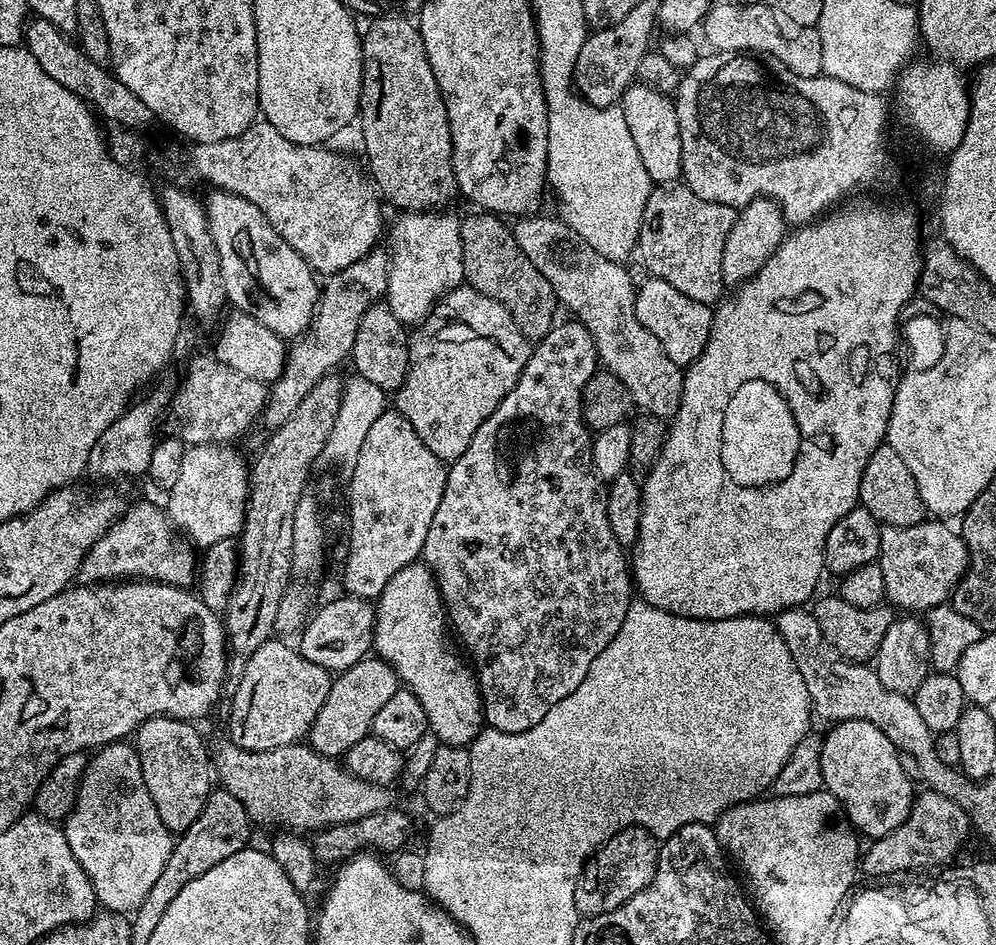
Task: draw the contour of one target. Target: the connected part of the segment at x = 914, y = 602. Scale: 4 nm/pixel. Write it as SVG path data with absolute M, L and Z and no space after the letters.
M925 518L914 526L881 527L878 563L886 582L884 595L893 600L897 609L905 608L908 614L927 614L934 606L949 603L953 590L968 571L968 551L964 537L948 524L951 523L940 518Z

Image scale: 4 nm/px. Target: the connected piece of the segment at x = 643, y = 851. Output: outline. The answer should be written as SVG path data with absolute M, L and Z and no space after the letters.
M622 828L616 832L595 852L596 869L581 872L574 886L574 906L581 917L610 914L610 910L618 910L622 902L634 898L654 878L659 857L660 844L647 828Z

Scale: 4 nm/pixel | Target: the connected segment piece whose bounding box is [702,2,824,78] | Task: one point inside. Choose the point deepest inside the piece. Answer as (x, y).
(728, 27)

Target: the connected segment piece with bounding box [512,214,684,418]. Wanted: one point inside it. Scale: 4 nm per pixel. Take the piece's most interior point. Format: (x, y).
(599, 291)

